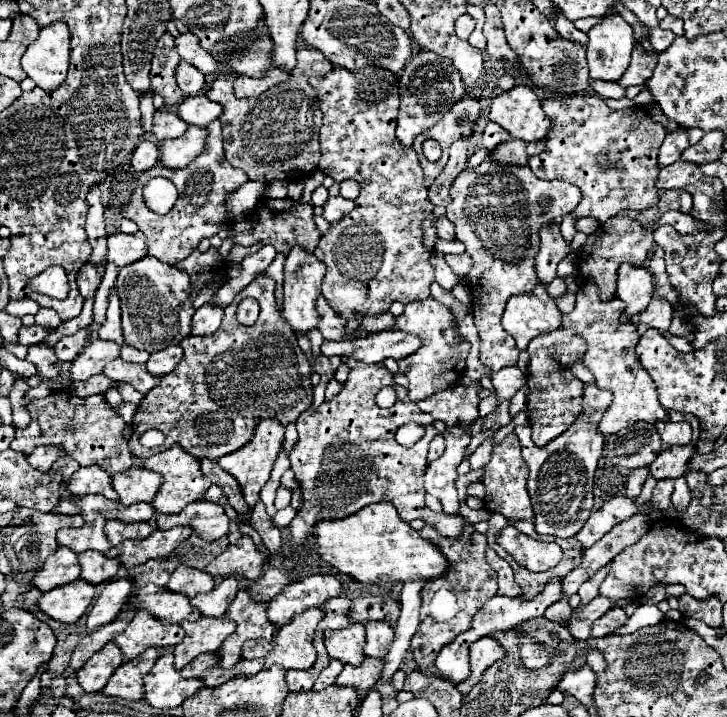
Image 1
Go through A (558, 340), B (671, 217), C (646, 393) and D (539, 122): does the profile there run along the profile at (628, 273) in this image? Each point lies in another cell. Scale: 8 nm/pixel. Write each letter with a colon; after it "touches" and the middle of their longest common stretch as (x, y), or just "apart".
A: apart
B: apart
C: touches (623, 309)
D: apart

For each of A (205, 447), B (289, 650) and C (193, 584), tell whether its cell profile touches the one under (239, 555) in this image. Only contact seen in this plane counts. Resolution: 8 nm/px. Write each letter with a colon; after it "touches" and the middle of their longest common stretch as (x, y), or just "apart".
A: apart
B: apart
C: touches (210, 575)

